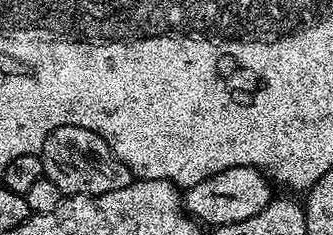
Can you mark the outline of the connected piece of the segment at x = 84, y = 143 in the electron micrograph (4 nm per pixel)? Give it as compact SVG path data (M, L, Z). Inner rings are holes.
M59 125L57 131L53 131L45 139L41 156L44 177L57 183L57 187L68 194L105 195L105 191L112 183L114 188L120 189L130 185L133 180L132 169L125 167L125 163L109 160L109 150L105 139L78 125Z

